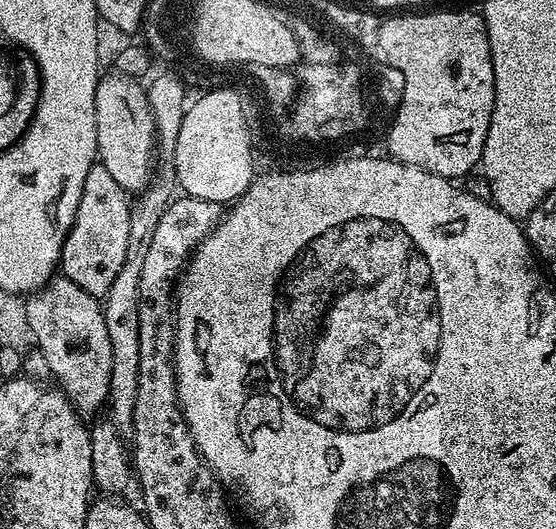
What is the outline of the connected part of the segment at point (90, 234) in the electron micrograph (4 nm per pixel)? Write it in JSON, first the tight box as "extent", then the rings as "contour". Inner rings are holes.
{"extent":[60,165,130,297],"contour":[[[101,165],[88,169],[88,177],[84,177],[84,191],[80,193],[80,203],[76,205],[76,215],[70,226],[70,232],[66,234],[60,260],[61,274],[65,275],[68,281],[80,285],[84,293],[105,297],[108,289],[112,289],[112,281],[116,281],[116,273],[120,273],[120,265],[124,265],[124,253],[128,253],[130,207],[128,193],[120,185],[116,185],[115,179],[108,174],[108,169],[104,169]]]}

